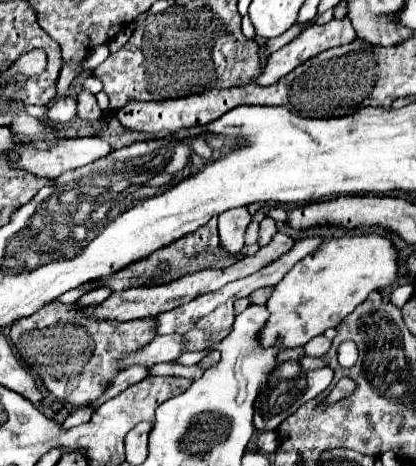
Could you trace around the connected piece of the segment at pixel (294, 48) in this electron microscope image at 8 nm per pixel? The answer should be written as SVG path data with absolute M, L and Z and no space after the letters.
M348 18L344 20L330 20L328 24L322 26L310 26L306 28L298 38L294 38L290 44L282 46L278 52L274 52L268 58L268 64L264 68L264 72L260 74L260 78L256 80L256 84L260 86L270 86L274 82L278 82L282 76L286 76L288 72L292 72L296 66L300 66L302 62L310 60L312 56L348 44L356 38L352 24Z

